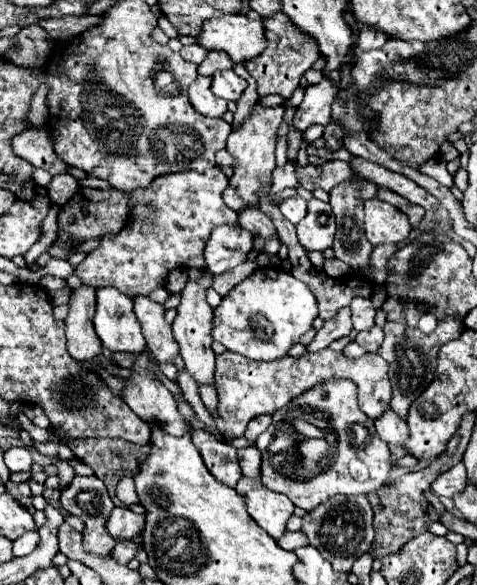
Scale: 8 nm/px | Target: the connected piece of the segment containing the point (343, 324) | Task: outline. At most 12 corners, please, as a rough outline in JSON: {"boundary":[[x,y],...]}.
{"boundary":[[350,308],[324,322],[308,352],[328,348],[332,340],[348,336]]}

